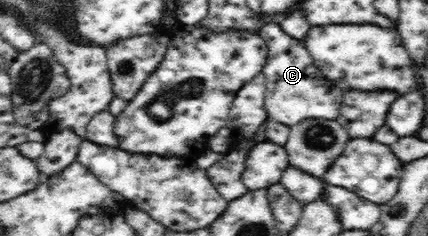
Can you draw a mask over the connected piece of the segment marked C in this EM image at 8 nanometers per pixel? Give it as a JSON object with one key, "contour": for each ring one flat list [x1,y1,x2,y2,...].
{"contour":[[278,23,265,24,259,35,264,39,268,48,268,59,263,69,266,81,264,86,265,109,268,118,288,126,296,125,304,119,336,120,343,105,344,90,326,78,314,65,314,60,312,60,310,52,306,50,304,41,293,39,287,35]]}

